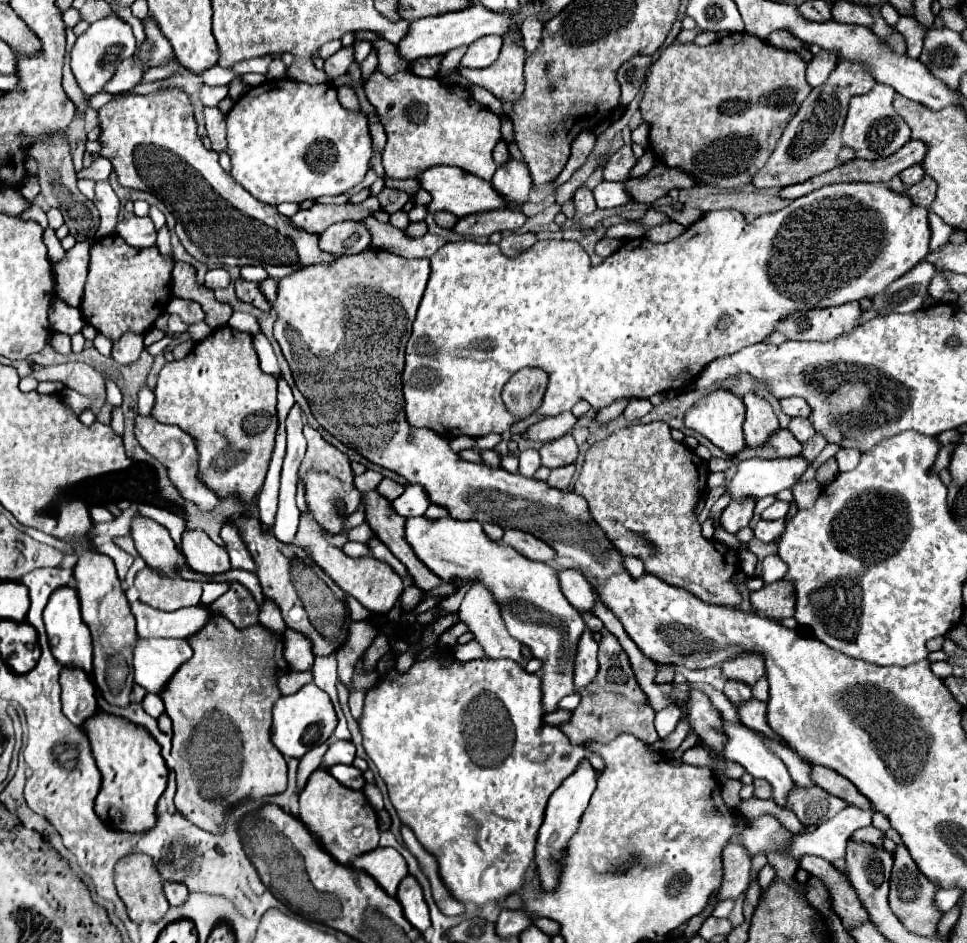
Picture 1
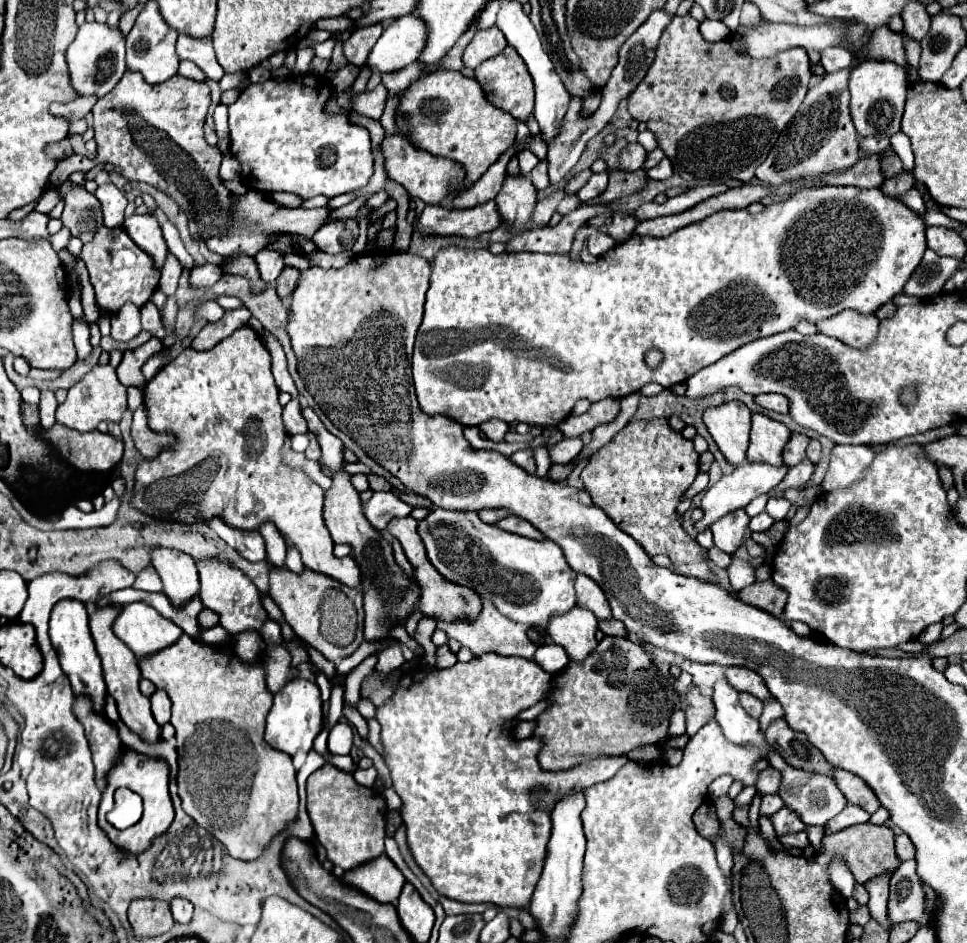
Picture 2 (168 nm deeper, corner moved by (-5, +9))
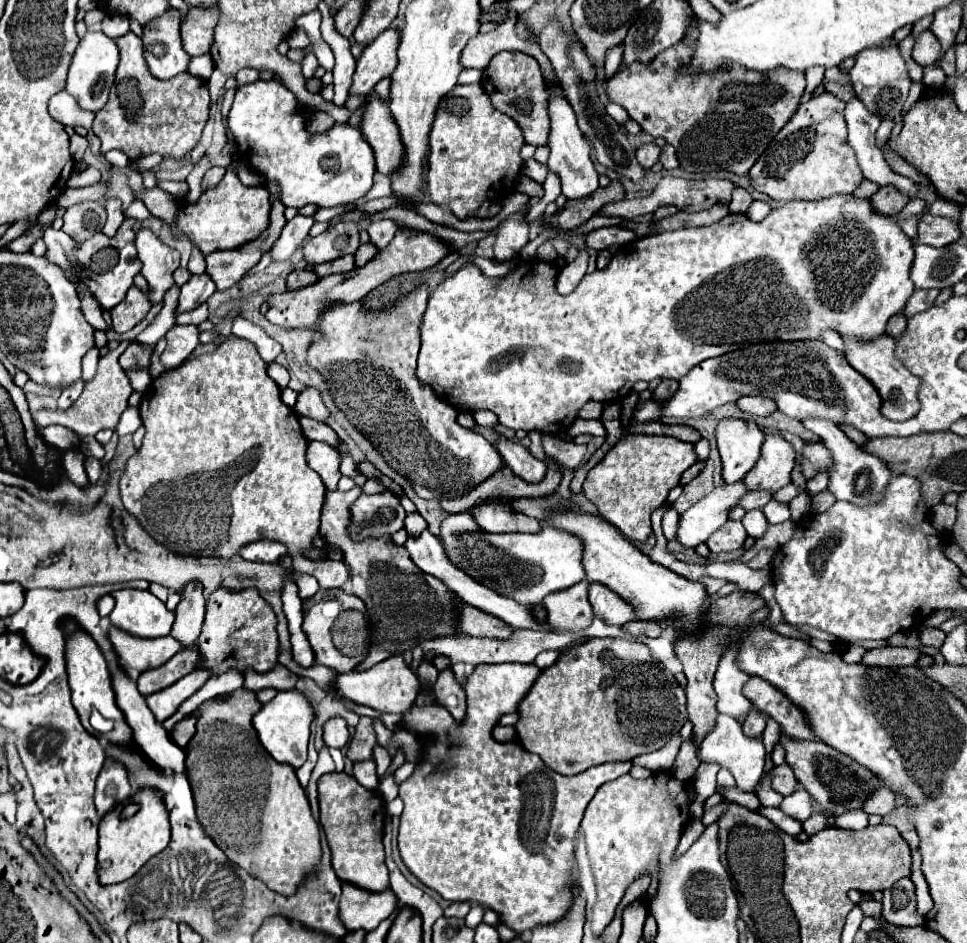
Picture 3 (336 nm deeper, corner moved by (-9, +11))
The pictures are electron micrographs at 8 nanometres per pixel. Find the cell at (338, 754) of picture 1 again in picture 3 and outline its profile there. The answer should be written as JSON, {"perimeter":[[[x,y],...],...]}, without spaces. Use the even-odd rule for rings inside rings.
{"perimeter":[[[333,717],[323,725],[323,741],[327,747],[335,747],[341,749],[347,745],[349,741],[349,731],[347,731],[347,723],[341,717]]]}

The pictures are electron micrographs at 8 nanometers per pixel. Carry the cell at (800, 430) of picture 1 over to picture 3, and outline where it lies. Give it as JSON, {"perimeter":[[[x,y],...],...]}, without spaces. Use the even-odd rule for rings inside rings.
{"perimeter":[[[819,473],[819,475],[815,475],[815,479],[811,479],[811,481],[807,481],[807,495],[809,497],[815,497],[817,493],[821,493],[821,491],[825,491],[827,489],[827,473]]]}

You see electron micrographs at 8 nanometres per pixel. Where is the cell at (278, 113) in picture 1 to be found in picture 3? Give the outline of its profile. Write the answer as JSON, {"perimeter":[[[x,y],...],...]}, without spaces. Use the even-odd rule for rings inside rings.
{"perimeter":[[[255,81],[237,87],[227,119],[235,133],[237,155],[281,187],[285,207],[339,207],[361,199],[373,185],[375,157],[359,127],[335,125],[327,133],[309,135],[299,123],[295,95],[279,81]]]}

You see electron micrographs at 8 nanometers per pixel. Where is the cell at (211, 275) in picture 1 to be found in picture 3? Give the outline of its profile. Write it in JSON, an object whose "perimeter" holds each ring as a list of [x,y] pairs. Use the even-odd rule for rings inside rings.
{"perimeter":[[[193,275],[183,287],[179,295],[177,315],[197,309],[201,303],[205,303],[215,293],[215,283],[209,279],[209,275]]]}

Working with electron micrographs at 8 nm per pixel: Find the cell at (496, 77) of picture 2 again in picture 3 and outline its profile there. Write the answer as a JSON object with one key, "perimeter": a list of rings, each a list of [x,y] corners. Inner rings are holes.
{"perimeter":[[[501,51],[497,53],[489,67],[483,71],[481,85],[491,97],[495,109],[503,111],[505,115],[513,117],[525,133],[525,141],[529,145],[547,145],[549,137],[549,115],[547,115],[547,87],[539,69],[539,63],[521,51]]]}

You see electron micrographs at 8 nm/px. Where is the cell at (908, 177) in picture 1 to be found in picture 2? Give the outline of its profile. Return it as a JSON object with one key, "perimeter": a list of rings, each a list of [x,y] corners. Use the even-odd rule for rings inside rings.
{"perimeter":[[[899,171],[895,177],[891,177],[891,179],[887,179],[885,181],[885,185],[883,185],[883,193],[885,195],[889,195],[889,197],[895,197],[895,199],[899,199],[905,191],[909,191],[911,187],[915,185],[915,175],[913,175],[913,171]]]}

